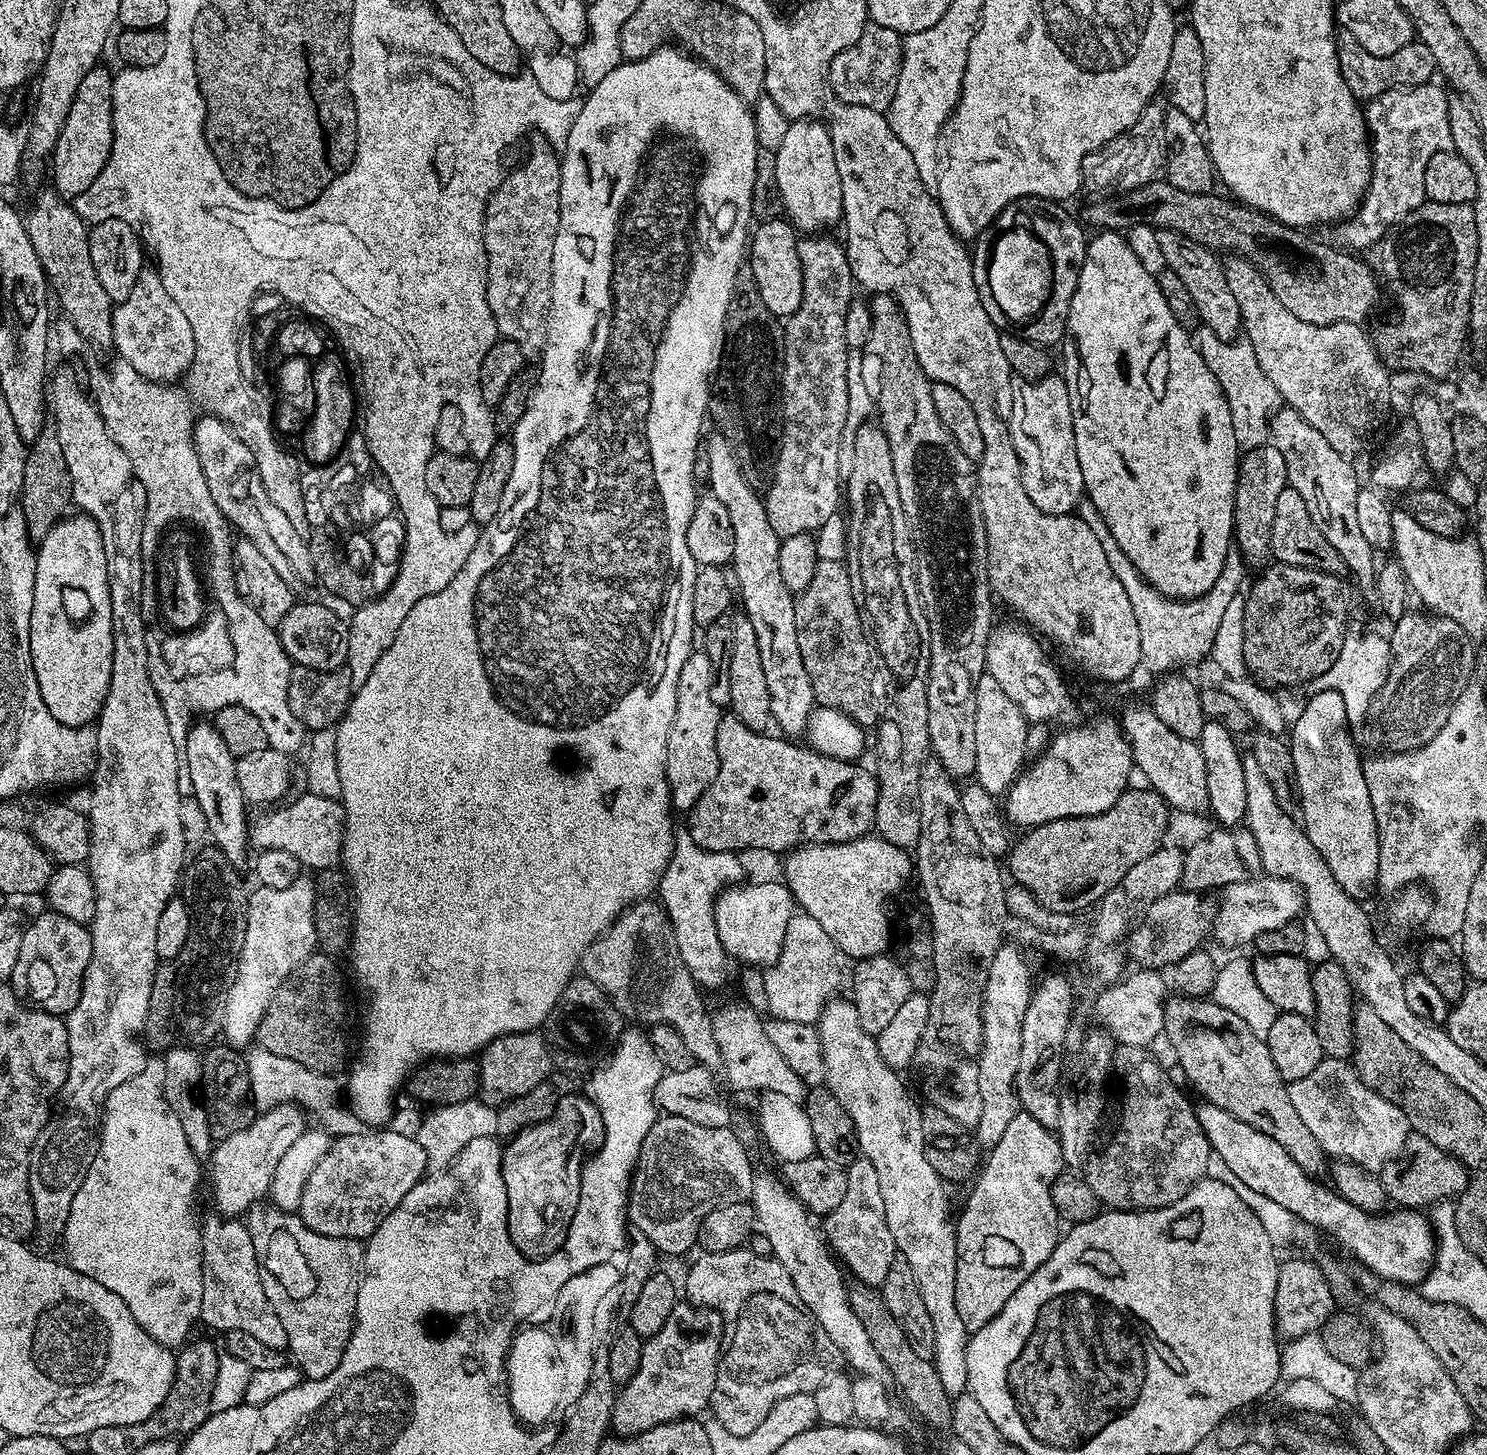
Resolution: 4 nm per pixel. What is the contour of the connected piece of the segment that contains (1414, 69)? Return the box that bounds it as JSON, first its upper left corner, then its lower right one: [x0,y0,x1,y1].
[1336,31,1438,98]

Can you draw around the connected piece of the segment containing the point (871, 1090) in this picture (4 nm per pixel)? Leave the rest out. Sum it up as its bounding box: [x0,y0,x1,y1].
[818,998,970,1398]

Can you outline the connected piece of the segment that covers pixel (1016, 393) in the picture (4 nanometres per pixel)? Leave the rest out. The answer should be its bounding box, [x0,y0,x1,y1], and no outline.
[1013,374,1085,516]

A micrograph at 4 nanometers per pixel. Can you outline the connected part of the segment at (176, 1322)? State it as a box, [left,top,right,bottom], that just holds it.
[62,1118,202,1346]

